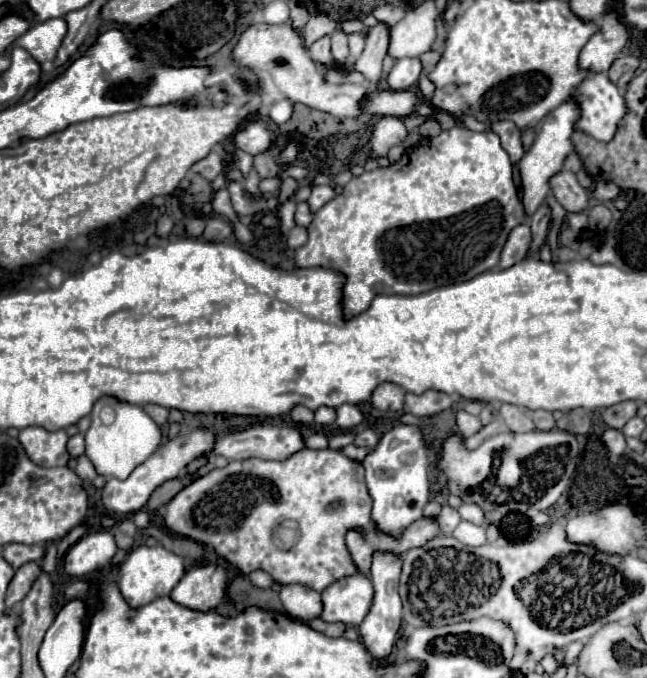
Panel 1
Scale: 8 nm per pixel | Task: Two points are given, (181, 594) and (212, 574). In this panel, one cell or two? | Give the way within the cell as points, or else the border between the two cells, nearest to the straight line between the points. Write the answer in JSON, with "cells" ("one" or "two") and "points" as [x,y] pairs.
{"cells":"one","points":[[201,576]]}

